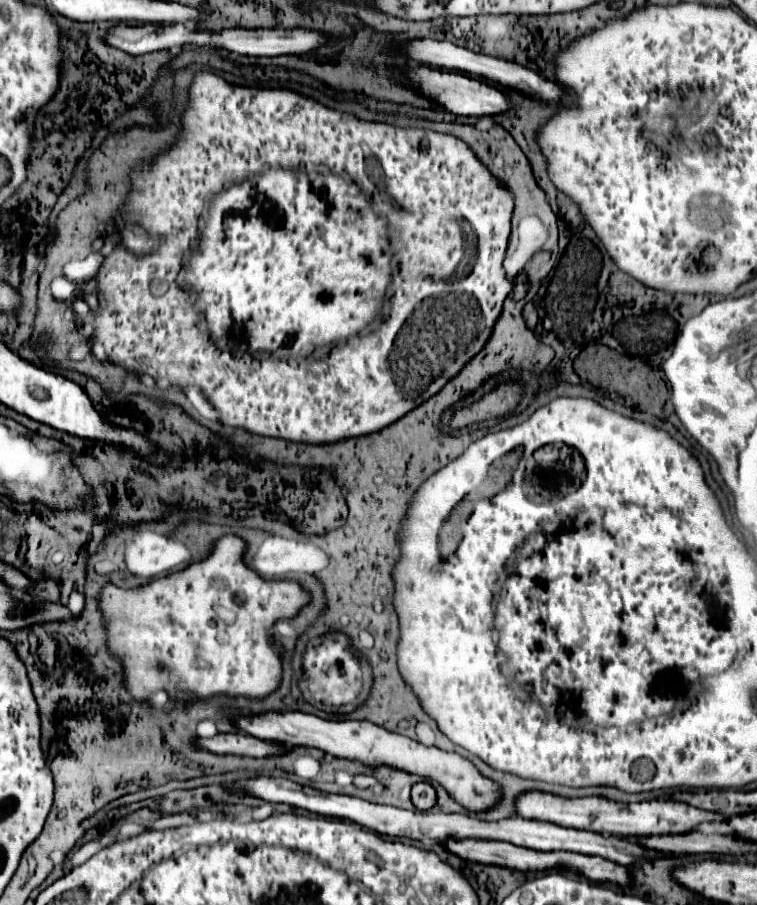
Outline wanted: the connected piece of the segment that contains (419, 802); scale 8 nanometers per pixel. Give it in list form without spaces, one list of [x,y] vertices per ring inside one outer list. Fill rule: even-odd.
[[[418,782],[412,786],[412,804],[418,810],[428,810],[436,802],[436,790],[430,782]]]

